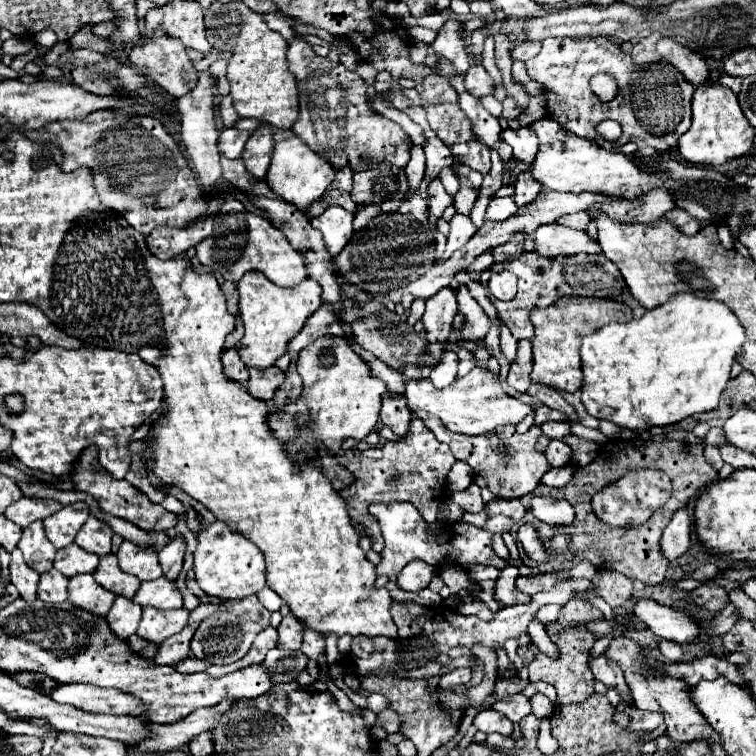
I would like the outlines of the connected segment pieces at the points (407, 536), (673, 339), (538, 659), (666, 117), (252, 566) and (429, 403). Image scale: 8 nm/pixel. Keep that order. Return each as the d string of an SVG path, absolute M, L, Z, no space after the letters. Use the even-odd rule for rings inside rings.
M373 503L369 505L369 513L377 517L383 537L385 537L385 549L381 553L381 563L377 565L377 575L387 575L391 581L397 579L399 571L415 561L421 559L433 567L443 567L445 563L455 563L461 567L467 565L493 565L497 569L503 569L507 563L505 559L497 557L493 547L491 547L491 533L473 527L473 525L463 525L463 523L453 523L449 525L449 535L445 531L441 531L439 535L429 535L425 531L427 523L421 519L421 515L417 513L417 509L411 503Z
M675 293L663 305L645 311L641 319L609 323L583 337L581 403L589 415L613 421L615 425L637 433L653 425L671 425L695 413L711 411L719 405L719 397L729 381L731 365L743 343L745 329L723 301L697 297L695 293Z
M569 601L555 623L545 625L549 639L559 647L559 657L549 657L539 651L535 643L529 643L533 651L533 661L529 663L529 681L545 681L551 683L557 689L557 703L569 705L569 703L583 703L593 693L593 673L589 669L589 651L595 643L595 635L587 629L589 623L603 620L604 616L593 605L585 601Z
M545 39L541 45L543 47L541 47L539 55L529 59L525 63L525 67L527 67L529 77L543 85L549 117L553 121L559 121L559 125L563 125L563 129L567 129L569 133L575 133L583 139L597 141L597 145L603 145L605 141L599 139L599 135L595 133L595 125L601 123L603 119L615 119L623 127L623 135L621 135L619 143L633 141L639 147L655 147L657 151L667 151L667 149L675 147L679 137L689 129L689 125L691 125L691 95L695 91L695 85L689 83L667 61L659 61L659 63L653 63L653 65L647 65L647 67L636 65L630 54L623 53L619 49L619 45L615 45L609 39L581 39L581 41L575 41L575 39ZM597 73L609 73L611 77L615 77L619 93L613 101L605 103L591 91L589 81Z
M215 521L207 531L197 535L199 547L195 551L195 577L199 587L219 599L243 599L261 591L267 583L267 567L263 553L241 533L233 533L223 521Z
M475 367L471 373L467 373L465 377L459 377L455 383L443 389L435 389L427 377L407 379L403 397L409 401L411 413L417 413L419 409L427 411L439 417L447 429L463 435L483 435L493 431L499 425L509 425L509 423L517 425L533 409L533 405L525 405L513 395L505 393L499 379L491 371L485 371L479 367Z

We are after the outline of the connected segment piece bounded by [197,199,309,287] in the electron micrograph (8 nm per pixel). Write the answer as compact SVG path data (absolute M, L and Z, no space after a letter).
M237 199L225 201L221 211L215 215L215 229L211 237L197 245L197 259L233 283L237 283L247 271L261 271L279 287L299 285L309 279L305 257L305 251L293 249L279 229L275 229L265 217L247 211Z

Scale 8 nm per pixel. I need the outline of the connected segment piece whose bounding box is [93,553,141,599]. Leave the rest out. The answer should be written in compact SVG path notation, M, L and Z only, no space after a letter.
M113 553L101 557L99 567L95 569L93 577L101 587L105 587L117 595L125 595L127 599L133 599L133 595L137 593L137 589L141 585L141 581L135 575L129 575L119 567L119 561Z

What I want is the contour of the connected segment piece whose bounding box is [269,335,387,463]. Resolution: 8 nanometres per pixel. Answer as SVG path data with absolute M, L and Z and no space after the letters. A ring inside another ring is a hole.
M319 337L311 345L299 351L297 357L297 373L303 377L303 393L299 401L291 403L283 409L283 413L271 407L269 425L281 441L287 443L289 457L293 461L309 461L317 457L317 447L325 445L329 451L337 451L347 437L363 439L369 435L379 419L381 397L387 391L385 383L371 375L369 365L353 351L353 345L347 337ZM295 413L309 413L311 421L307 425L297 425L293 415Z

